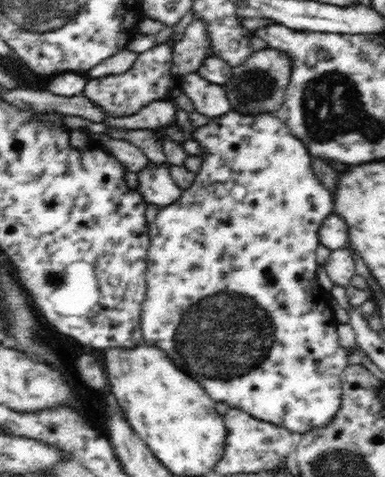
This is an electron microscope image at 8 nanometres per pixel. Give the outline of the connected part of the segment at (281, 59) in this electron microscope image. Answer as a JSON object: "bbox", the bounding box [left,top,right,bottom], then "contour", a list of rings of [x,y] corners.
{"bbox":[224,48,291,115],"contour":[[[264,48],[253,52],[242,65],[233,67],[232,71],[232,77],[224,84],[232,111],[241,115],[259,115],[263,112],[274,115],[280,109],[290,81],[291,61],[286,53]]]}

